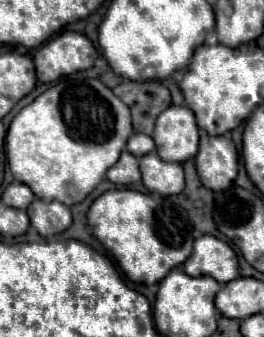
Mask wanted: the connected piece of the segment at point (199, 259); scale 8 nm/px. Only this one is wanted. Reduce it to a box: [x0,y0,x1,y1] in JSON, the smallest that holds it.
[183,235,237,283]

